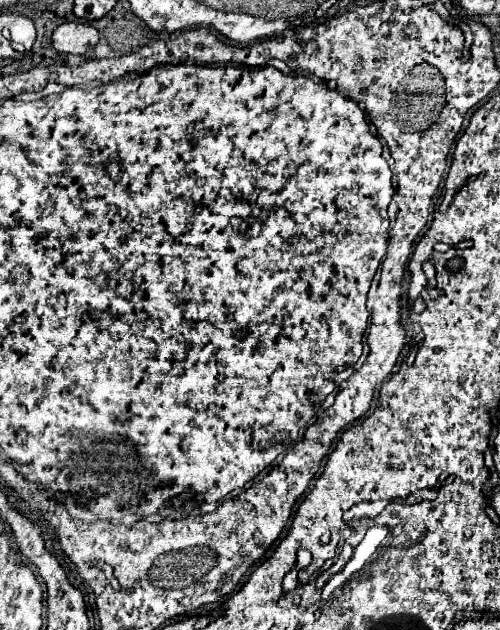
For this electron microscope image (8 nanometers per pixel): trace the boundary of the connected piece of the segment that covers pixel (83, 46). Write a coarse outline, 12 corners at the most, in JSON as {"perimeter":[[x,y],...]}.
{"perimeter":[[62,23],[52,47],[84,55],[98,43],[98,29],[88,23]]}

